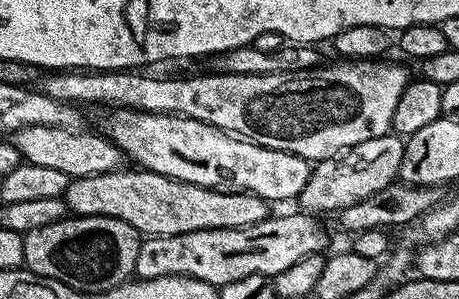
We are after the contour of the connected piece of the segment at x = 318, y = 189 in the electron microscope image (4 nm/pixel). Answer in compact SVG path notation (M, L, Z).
M395 133L382 137L374 137L370 141L362 141L362 145L354 145L341 151L333 159L321 159L313 166L310 181L306 181L306 189L298 197L303 210L308 213L316 211L345 211L350 205L386 189L397 182L405 140Z

